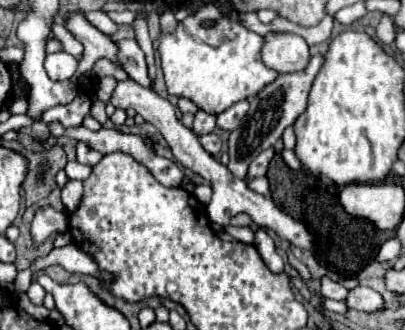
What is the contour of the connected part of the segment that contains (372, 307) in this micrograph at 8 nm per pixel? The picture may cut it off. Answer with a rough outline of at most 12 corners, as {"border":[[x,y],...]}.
{"border":[[366,286],[350,290],[346,304],[368,314],[384,310],[382,296]]}

